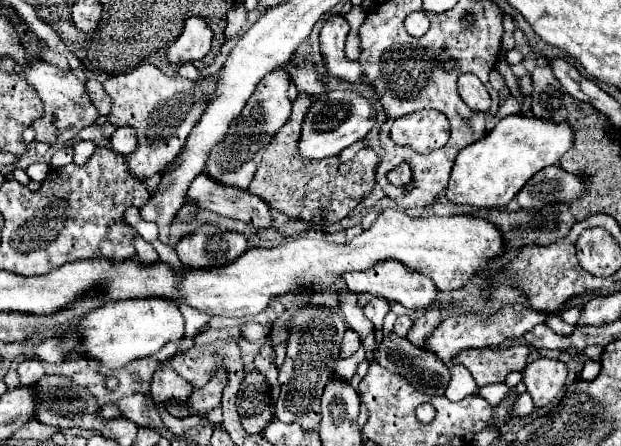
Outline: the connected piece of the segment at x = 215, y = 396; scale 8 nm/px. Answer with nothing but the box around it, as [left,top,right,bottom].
[188,370,226,412]

